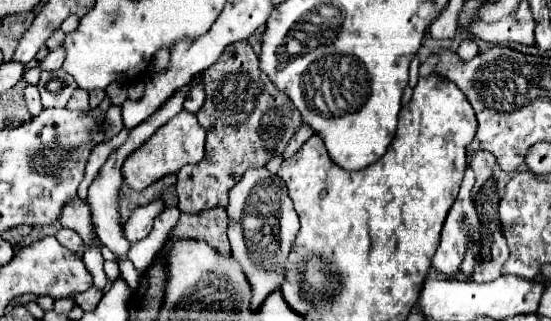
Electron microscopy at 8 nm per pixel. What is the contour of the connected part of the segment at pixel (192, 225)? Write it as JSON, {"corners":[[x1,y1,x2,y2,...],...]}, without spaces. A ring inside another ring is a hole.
{"corners":[[217,206,215,210,203,210,203,214,181,214,179,222,169,232,169,238,167,238,167,244,165,244,163,252,167,250,169,244,173,244,177,240,203,240,213,250,217,250,219,254,229,254,231,246,229,246,229,240,227,240,227,212,225,212,225,208]]}

